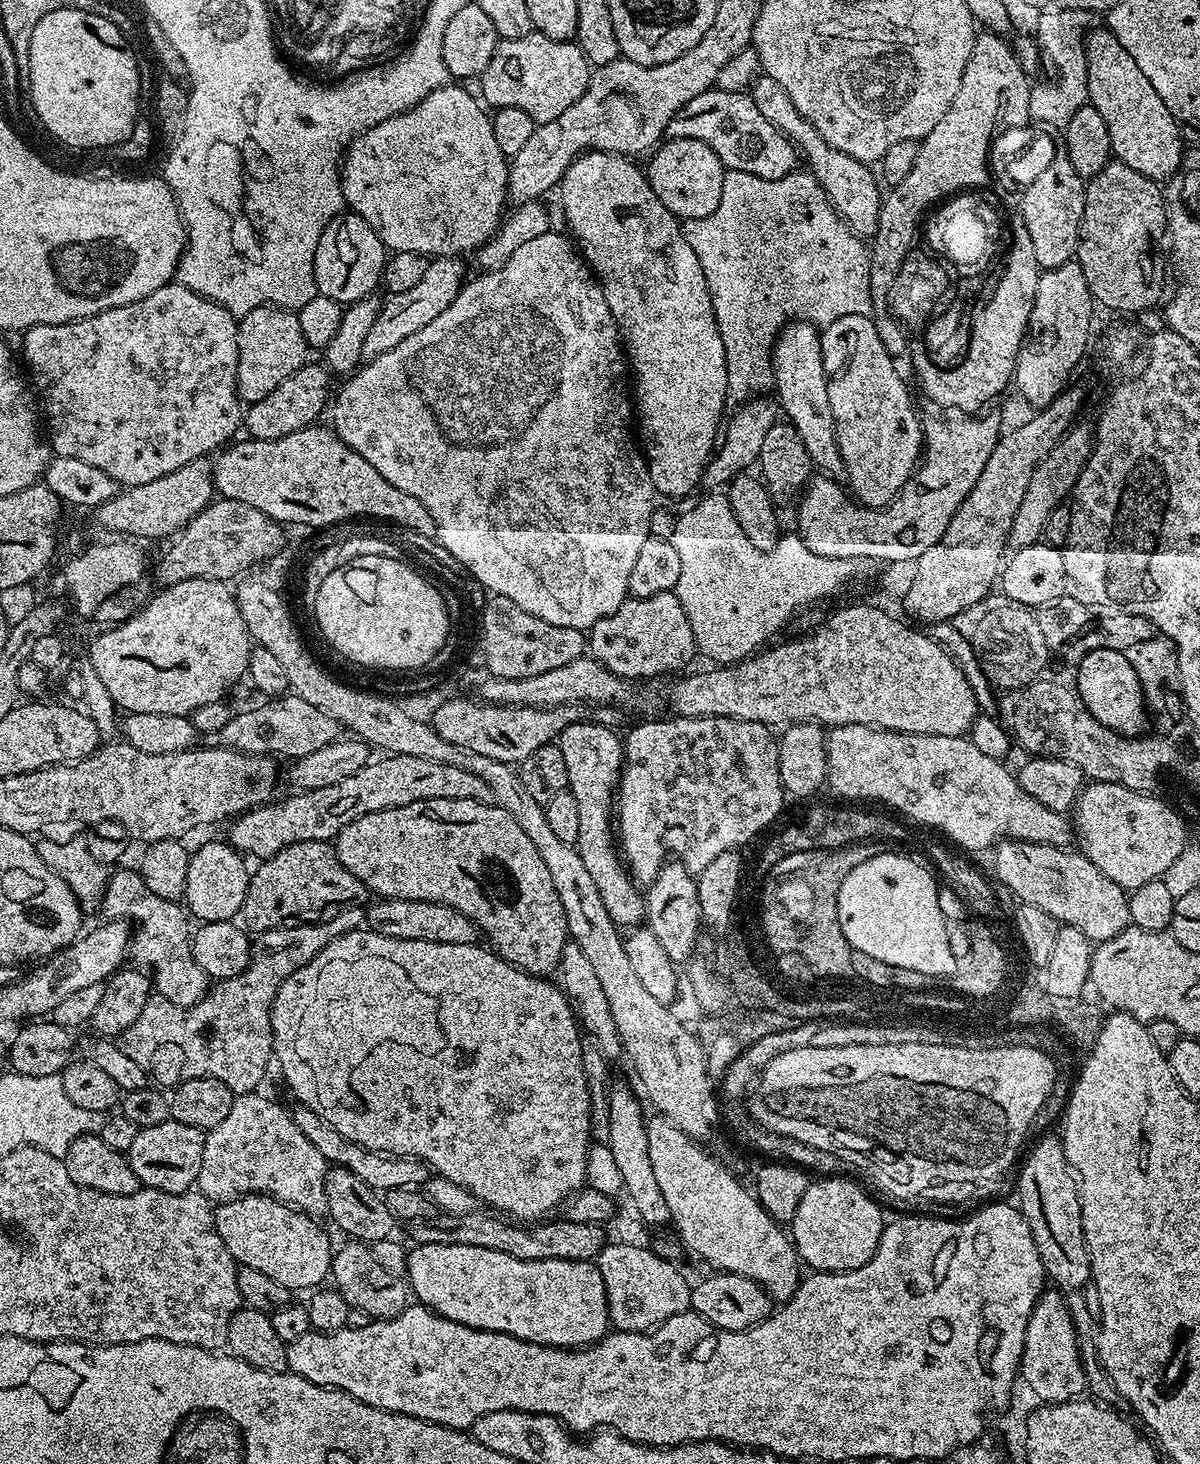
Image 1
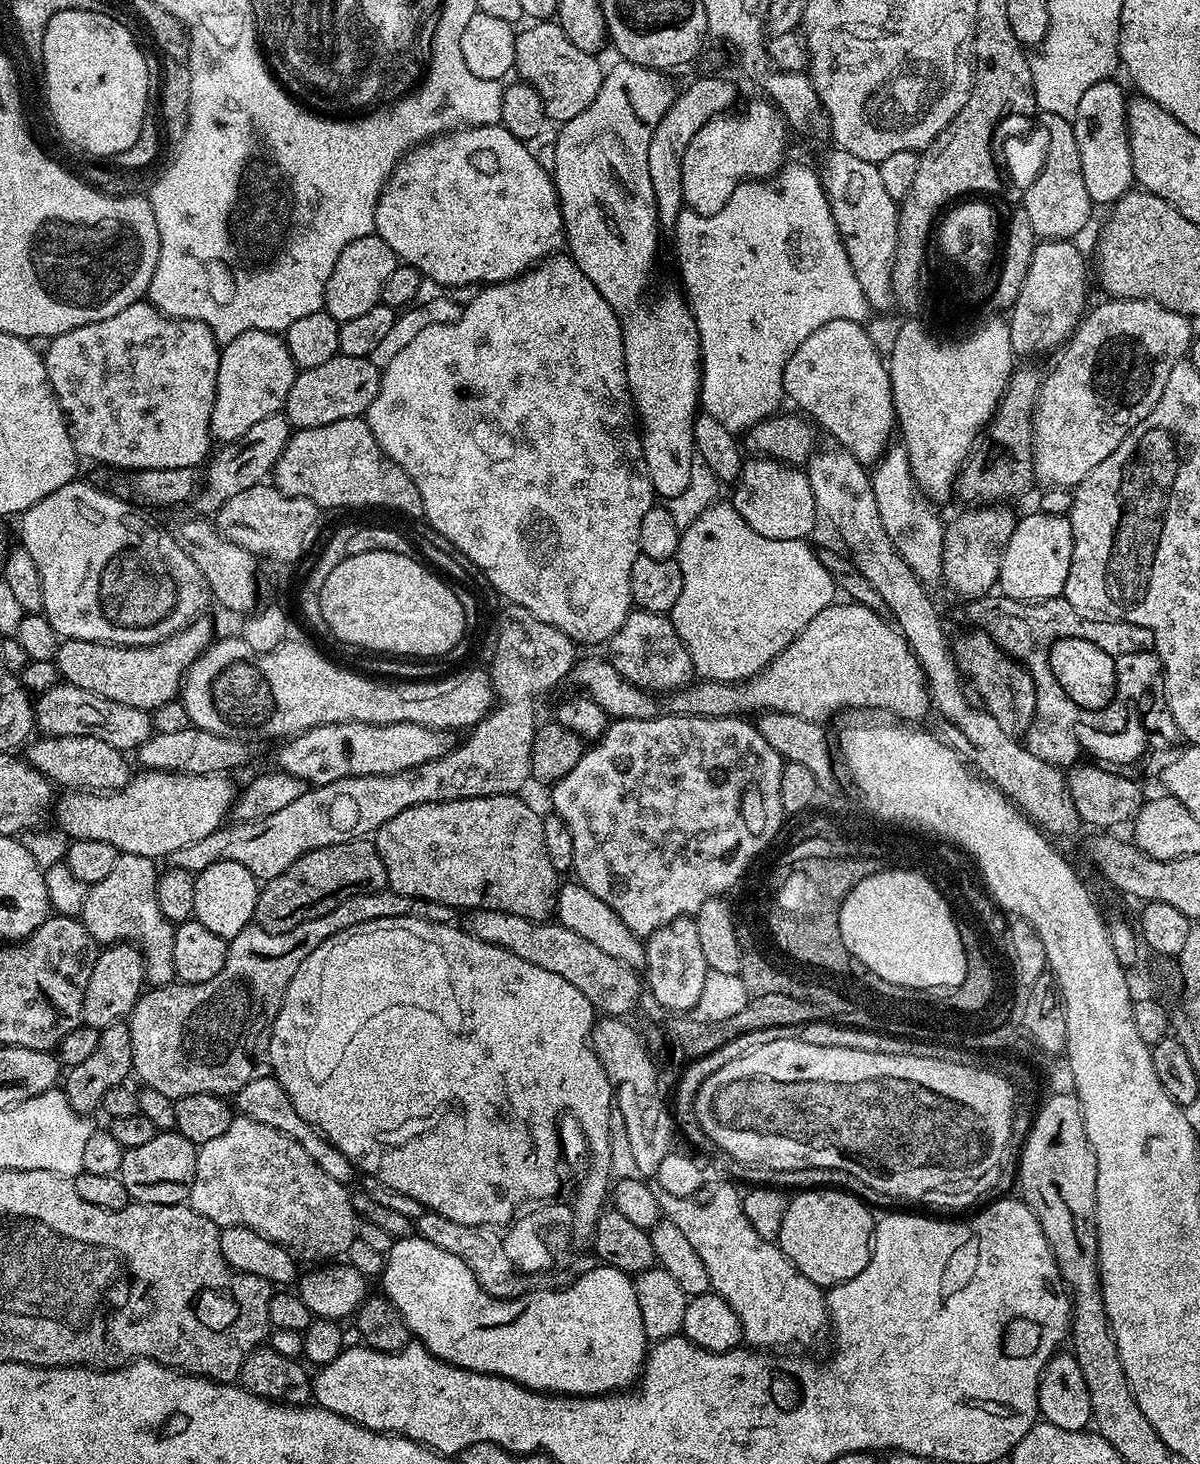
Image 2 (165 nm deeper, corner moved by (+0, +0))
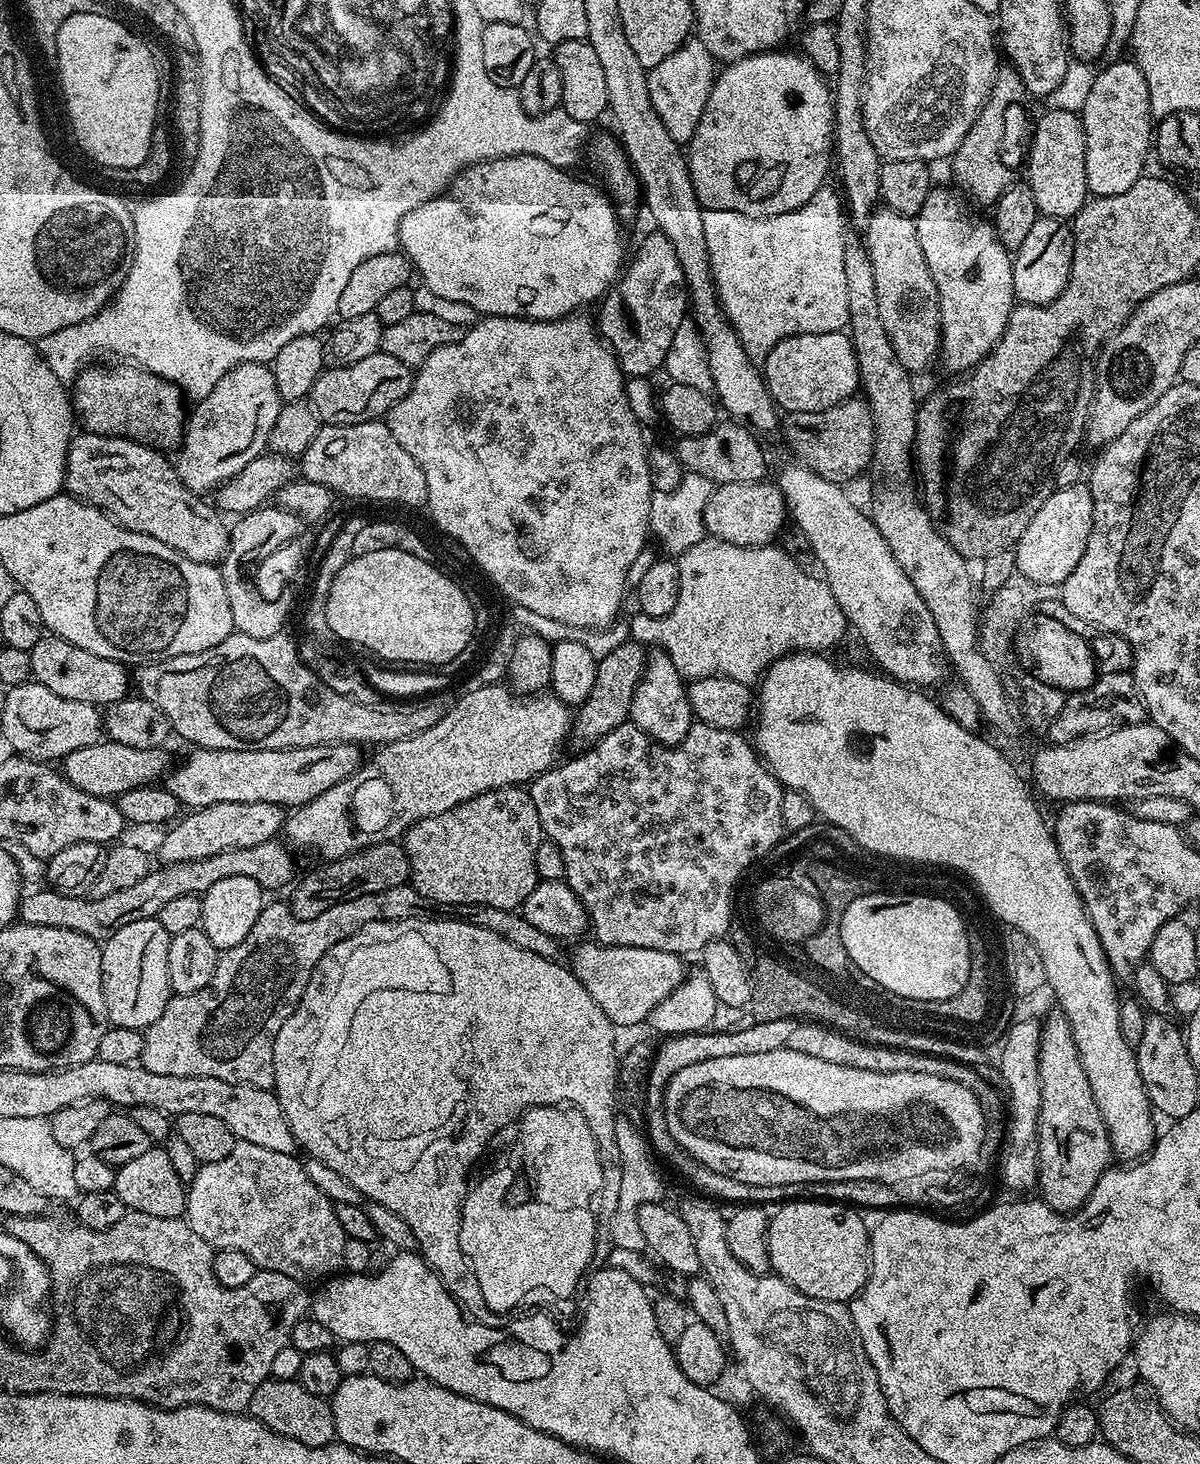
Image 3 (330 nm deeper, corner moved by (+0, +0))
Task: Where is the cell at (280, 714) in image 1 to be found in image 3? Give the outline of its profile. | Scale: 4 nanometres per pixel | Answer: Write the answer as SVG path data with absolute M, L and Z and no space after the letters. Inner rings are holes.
M104 738L98 744L82 746L82 750L74 750L62 761L62 774L78 790L86 790L86 794L94 794L105 798L115 798L126 794L126 790L147 788L155 785L156 780L169 771L167 751L164 748L140 750L138 746L122 746L122 742Z

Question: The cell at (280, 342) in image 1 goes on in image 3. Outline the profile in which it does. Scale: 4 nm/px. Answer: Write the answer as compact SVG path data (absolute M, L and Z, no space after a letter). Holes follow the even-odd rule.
M268 364L231 368L187 417L184 439L178 449L180 457L174 460L180 481L197 494L212 494L223 488L234 474L250 466L268 448L270 430L274 430L281 403Z

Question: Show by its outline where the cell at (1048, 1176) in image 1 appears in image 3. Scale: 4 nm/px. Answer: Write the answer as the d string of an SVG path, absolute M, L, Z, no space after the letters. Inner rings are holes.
M1059 1010L1043 1017L1038 1070L1042 1086L1038 1114L1038 1192L1053 1210L1071 1214L1090 1198L1098 1178L1102 1178L1104 1169L1113 1163L1114 1153L1104 1119L1094 1102L1086 1070L1082 1070L1070 1022Z

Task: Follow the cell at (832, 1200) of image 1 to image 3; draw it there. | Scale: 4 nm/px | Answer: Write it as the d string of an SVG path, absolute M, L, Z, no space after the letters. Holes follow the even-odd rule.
M797 1200L777 1207L768 1221L768 1263L771 1271L781 1276L810 1298L843 1304L860 1294L870 1271L870 1228L855 1207L819 1200Z

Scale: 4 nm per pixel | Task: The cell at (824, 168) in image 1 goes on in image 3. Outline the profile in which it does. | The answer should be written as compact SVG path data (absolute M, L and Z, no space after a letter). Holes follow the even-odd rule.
M880 206L863 225L862 239L870 254L870 266L874 266L874 291L878 294L878 315L882 317L886 338L890 338L890 346L894 346L898 362L906 366L908 373L917 374L930 367L932 360L934 364L940 351L940 303L930 266L926 266L926 258L922 254L922 242L918 242L916 221L911 216Z

